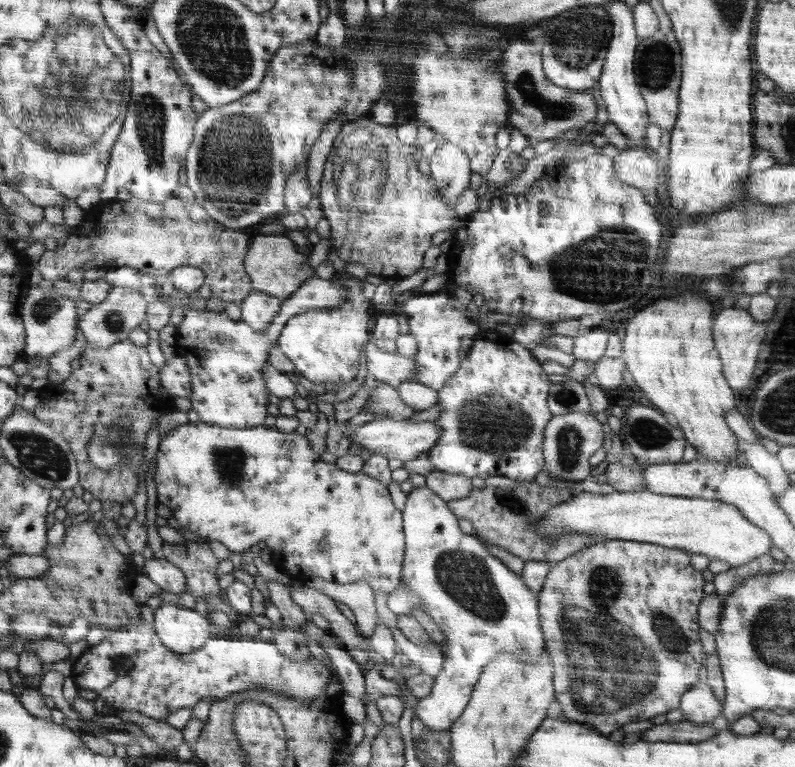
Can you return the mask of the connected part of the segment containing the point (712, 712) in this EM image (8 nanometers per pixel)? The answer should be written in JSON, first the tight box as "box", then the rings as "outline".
{"box":[679,682,723,724],"outline":[[[702,682],[697,683],[692,691],[683,696],[683,703],[679,706],[684,721],[695,724],[711,723],[722,714],[723,706],[715,697],[711,687]]]}

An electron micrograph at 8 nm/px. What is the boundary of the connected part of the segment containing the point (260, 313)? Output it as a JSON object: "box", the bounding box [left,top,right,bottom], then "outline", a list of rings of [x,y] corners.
{"box":[240,290,282,332],"outline":[[[252,290],[240,305],[242,321],[250,325],[254,332],[264,332],[276,318],[275,314],[282,301],[281,298],[269,295],[267,292]]]}

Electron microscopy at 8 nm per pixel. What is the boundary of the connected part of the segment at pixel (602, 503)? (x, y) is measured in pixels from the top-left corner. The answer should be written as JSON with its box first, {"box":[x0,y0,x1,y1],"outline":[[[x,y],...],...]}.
{"box":[539,490,774,567],"outline":[[[646,490],[610,494],[582,491],[548,511],[539,524],[539,532],[549,538],[561,536],[565,529],[600,539],[648,541],[666,548],[681,548],[686,552],[706,555],[710,560],[726,561],[732,567],[769,554],[774,546],[769,533],[752,524],[734,504],[700,497],[668,496]]]}

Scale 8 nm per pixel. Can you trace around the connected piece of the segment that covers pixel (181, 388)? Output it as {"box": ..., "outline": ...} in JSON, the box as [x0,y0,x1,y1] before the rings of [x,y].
{"box":[159,354,192,398],"outline":[[[176,354],[159,371],[161,386],[166,388],[169,398],[190,398],[192,394],[190,375],[185,360]]]}

